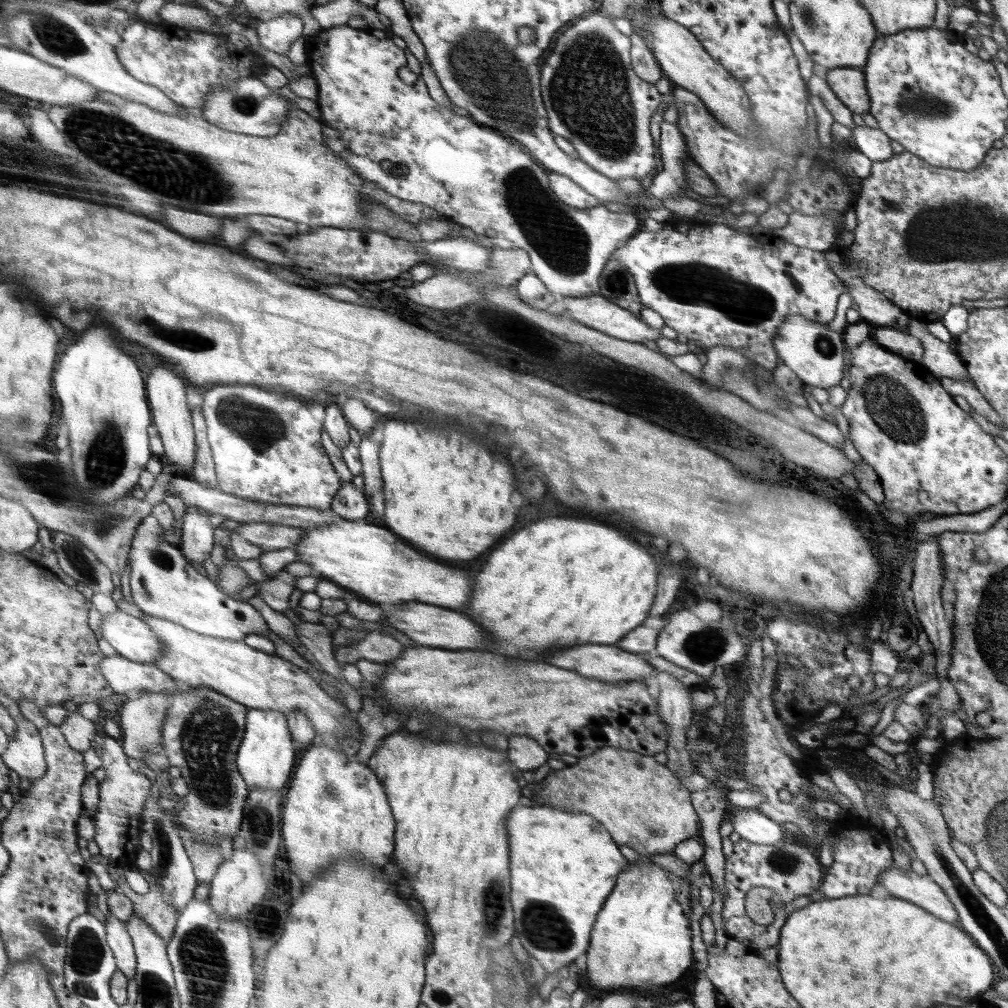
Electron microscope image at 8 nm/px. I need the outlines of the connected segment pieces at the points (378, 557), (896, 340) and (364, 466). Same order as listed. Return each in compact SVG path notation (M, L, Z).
M179 475L170 480L166 496L180 493L187 505L200 507L208 513L222 514L240 523L274 522L291 528L299 527L307 534L294 549L298 560L312 565L316 577L332 581L344 588L348 595L358 592L374 602L426 602L446 608L460 608L472 598L472 576L464 570L454 570L442 566L410 546L402 544L396 534L386 528L364 524L358 526L354 521L342 518L333 510L298 505L272 505L236 496L222 489L212 488L198 482L189 475Z
M880 326L874 327L871 334L876 342L888 350L914 361L920 362L922 360L924 349L920 338L910 334L906 335L906 333L892 327Z
M362 438L360 442L359 458L361 463L361 474L364 476L363 493L368 502L373 495L382 490L381 467L379 462L380 442L374 438Z

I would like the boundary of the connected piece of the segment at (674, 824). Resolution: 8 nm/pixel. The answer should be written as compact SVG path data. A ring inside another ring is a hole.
M604 748L604 752L596 752L580 762L564 769L551 770L544 780L544 786L536 786L538 794L536 802L550 804L568 812L586 812L596 816L608 832L612 832L618 844L626 845L638 854L673 853L680 843L698 835L699 815L691 801L691 792L682 785L671 769L658 763L652 756L644 756L640 752L624 752L618 748Z

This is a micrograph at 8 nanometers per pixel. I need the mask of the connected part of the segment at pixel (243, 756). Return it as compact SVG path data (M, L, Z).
M252 709L247 713L247 732L244 736L244 742L239 752L239 767L244 775L244 780L250 790L260 788L281 789L294 768L296 758L296 746L292 740L290 724L287 722L287 716L276 709Z

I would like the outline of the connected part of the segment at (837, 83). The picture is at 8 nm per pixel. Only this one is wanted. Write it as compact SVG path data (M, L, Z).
M860 67L826 69L827 83L836 97L852 112L863 114L871 110L871 98Z

